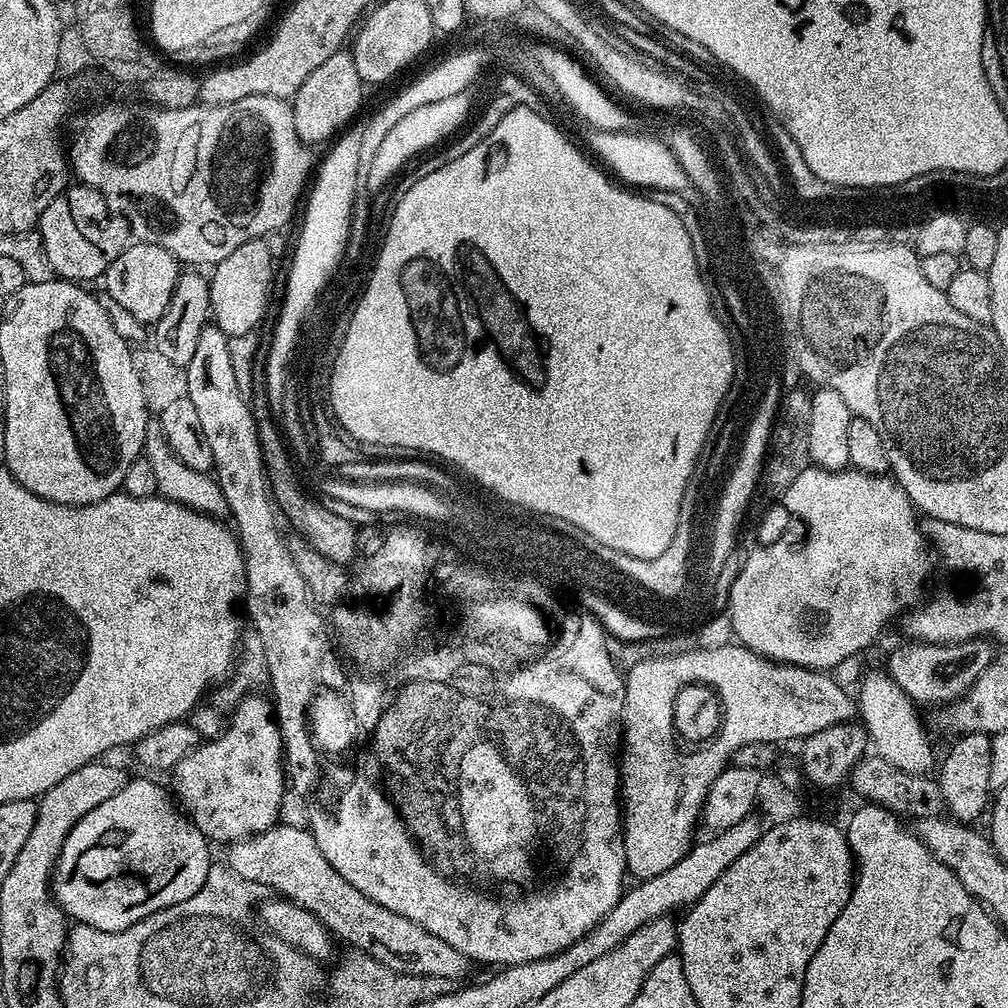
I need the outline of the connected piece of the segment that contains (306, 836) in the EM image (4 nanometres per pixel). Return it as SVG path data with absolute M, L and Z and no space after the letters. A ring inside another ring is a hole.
M277 823L274 828L267 828L266 831L260 832L257 836L248 836L245 840L233 840L227 845L228 860L227 867L237 872L242 878L250 882L258 882L264 885L265 889L274 891L285 900L291 900L292 903L310 910L322 923L328 927L333 937L342 939L348 943L357 952L364 952L370 958L382 962L390 970L395 972L405 972L408 976L434 976L442 978L446 982L460 980L467 974L471 968L474 968L473 961L469 960L466 954L454 950L454 946L449 946L442 942L434 934L430 934L418 922L410 922L410 918L402 918L402 914L394 914L394 910L386 910L386 906L378 906L362 890L354 890L330 862L318 850L318 842L312 837L308 828L299 828L284 823Z

